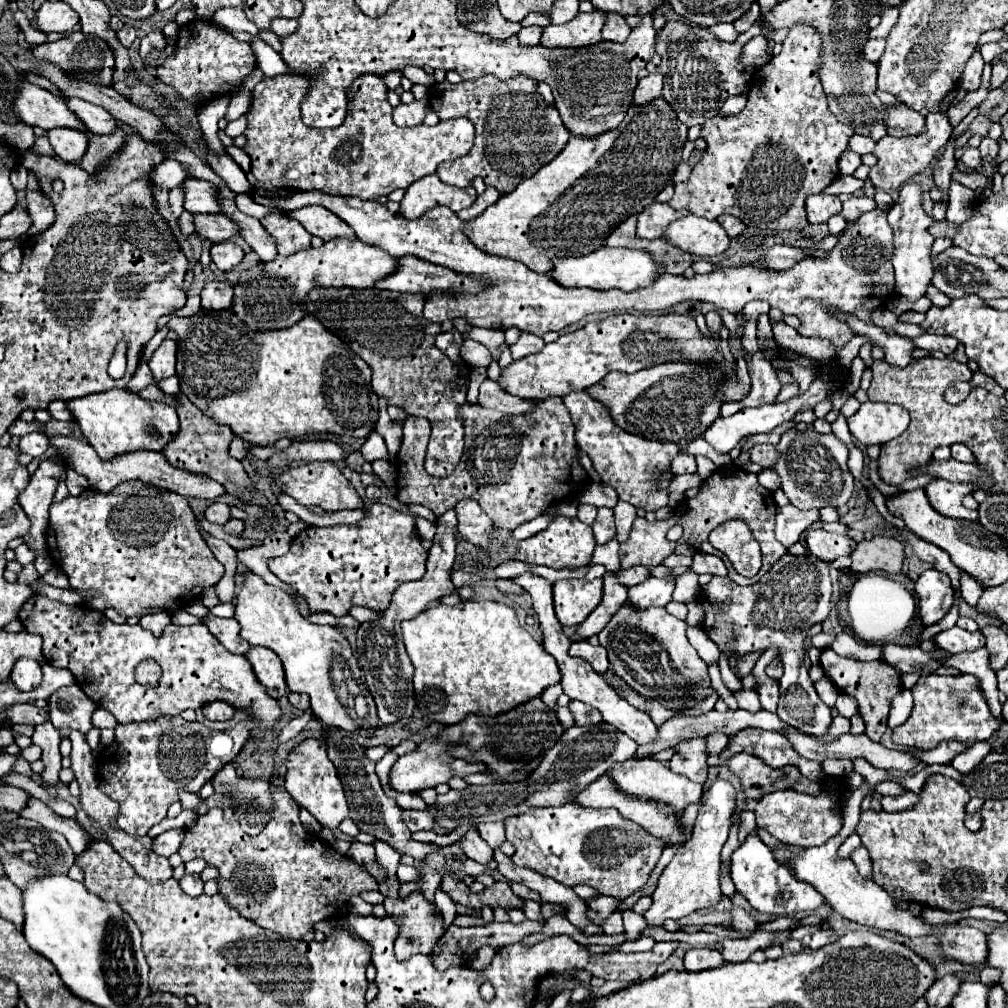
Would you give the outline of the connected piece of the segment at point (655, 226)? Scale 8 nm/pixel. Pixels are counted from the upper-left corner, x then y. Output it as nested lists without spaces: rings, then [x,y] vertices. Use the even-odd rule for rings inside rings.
[[[653,202],[643,212],[637,214],[637,236],[645,240],[655,240],[663,236],[663,230],[669,222],[687,216],[687,210],[673,210],[669,204]]]

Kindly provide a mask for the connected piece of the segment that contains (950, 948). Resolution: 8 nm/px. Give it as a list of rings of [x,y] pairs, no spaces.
[[[951,924],[941,934],[943,954],[963,964],[979,964],[987,956],[987,934],[967,924]]]

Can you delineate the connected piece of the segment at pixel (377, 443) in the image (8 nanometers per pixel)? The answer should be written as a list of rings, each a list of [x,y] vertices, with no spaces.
[[[375,430],[369,434],[369,438],[365,440],[365,444],[361,446],[361,454],[363,454],[363,458],[365,458],[367,462],[373,462],[373,460],[377,460],[377,458],[387,458],[387,460],[391,460],[391,458],[387,456],[387,446],[385,446],[383,436],[377,434]]]

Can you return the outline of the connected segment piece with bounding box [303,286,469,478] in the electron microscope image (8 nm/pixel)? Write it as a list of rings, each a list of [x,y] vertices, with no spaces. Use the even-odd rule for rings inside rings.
[[[313,288],[307,294],[307,304],[305,312],[313,314],[329,332],[339,336],[345,344],[349,344],[355,354],[359,354],[373,372],[371,386],[379,396],[387,398],[387,404],[391,406],[405,406],[405,410],[411,416],[423,416],[431,422],[431,440],[427,446],[427,456],[425,456],[425,470],[431,476],[445,478],[449,476],[463,454],[463,424],[459,420],[459,406],[465,402],[467,394],[467,384],[469,384],[469,374],[461,374],[455,364],[441,352],[435,352],[435,336],[441,332],[441,326],[429,322],[423,318],[423,304],[425,298],[421,294],[401,294],[401,292],[391,292],[391,290],[355,290],[355,288]]]

